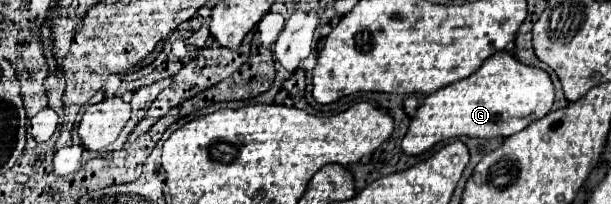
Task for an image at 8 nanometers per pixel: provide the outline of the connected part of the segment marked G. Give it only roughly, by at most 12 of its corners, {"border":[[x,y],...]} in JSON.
{"border":[[507,52],[417,108],[407,156],[507,138],[553,106],[545,70]]}

